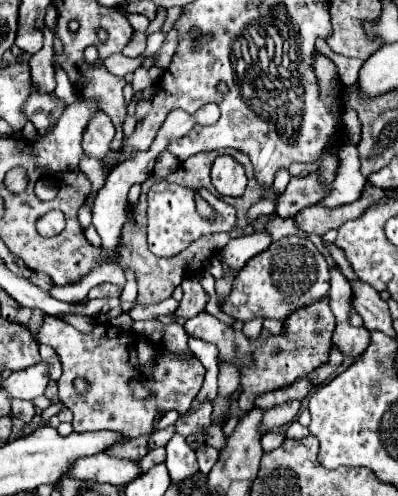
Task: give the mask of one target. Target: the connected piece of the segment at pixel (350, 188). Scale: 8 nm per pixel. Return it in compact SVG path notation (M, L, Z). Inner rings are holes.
M342 145L338 149L340 161L340 171L334 179L334 189L332 193L322 199L320 203L326 207L336 207L342 203L352 203L354 199L360 197L362 187L366 179L360 173L360 161L358 161L358 149L354 145Z

